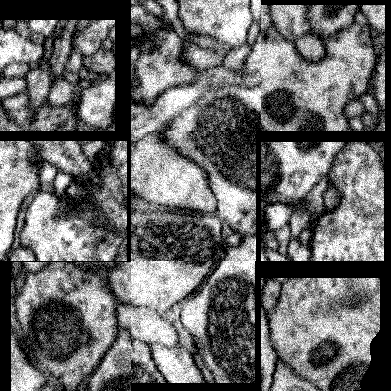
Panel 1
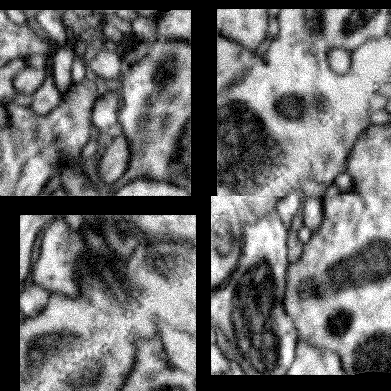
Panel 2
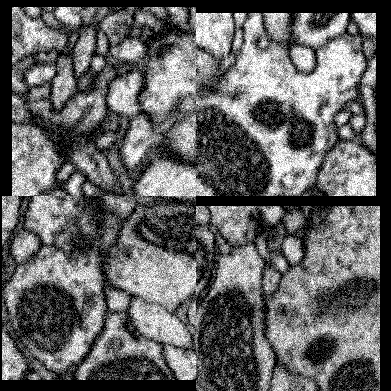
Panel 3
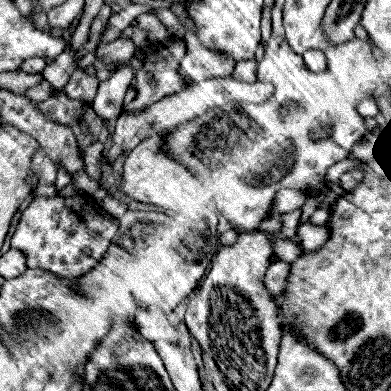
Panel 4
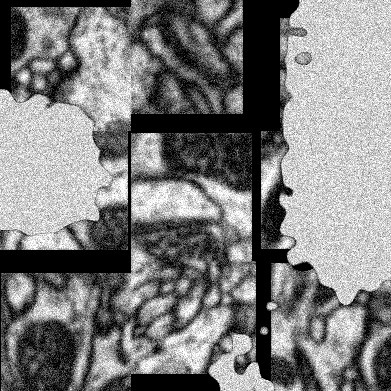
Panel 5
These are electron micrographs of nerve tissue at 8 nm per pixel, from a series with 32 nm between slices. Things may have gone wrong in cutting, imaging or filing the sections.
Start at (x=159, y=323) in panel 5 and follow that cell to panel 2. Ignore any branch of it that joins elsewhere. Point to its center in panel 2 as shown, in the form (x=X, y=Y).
(x=50, y=96)

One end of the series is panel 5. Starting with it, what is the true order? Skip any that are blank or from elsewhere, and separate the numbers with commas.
5, 2, 3, 1, 4

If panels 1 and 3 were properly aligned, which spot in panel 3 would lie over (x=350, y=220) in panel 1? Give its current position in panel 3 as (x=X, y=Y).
(x=346, y=219)

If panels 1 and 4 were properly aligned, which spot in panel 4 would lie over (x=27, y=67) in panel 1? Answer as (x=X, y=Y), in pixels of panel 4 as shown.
(x=45, y=62)

